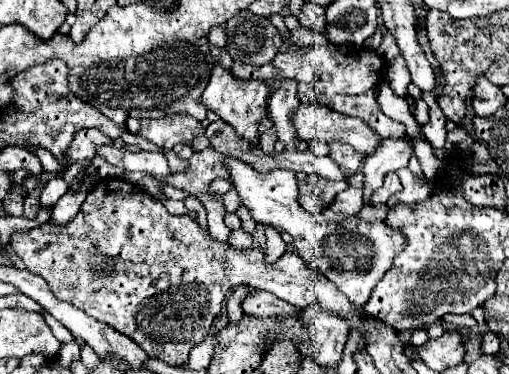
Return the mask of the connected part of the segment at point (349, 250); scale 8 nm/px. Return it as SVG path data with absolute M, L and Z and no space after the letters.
M224 158L224 166L236 186L240 204L250 210L252 218L260 224L272 224L274 228L288 232L294 238L298 254L310 264L310 268L320 270L358 306L366 304L370 292L382 280L394 256L406 248L406 236L396 228L390 228L386 220L368 222L360 216L350 216L340 222L328 222L322 216L306 212L298 204L298 182L290 170L258 172L236 158Z

